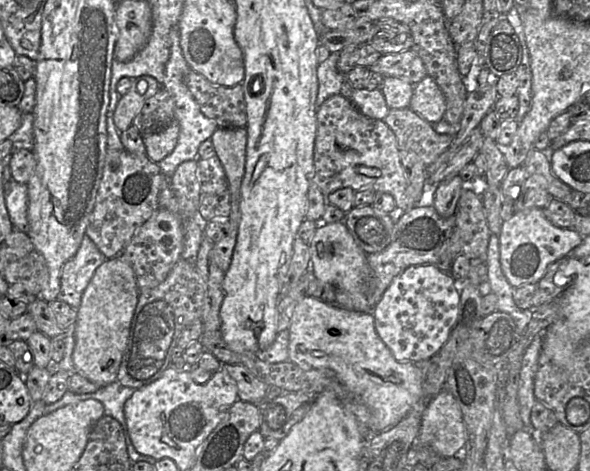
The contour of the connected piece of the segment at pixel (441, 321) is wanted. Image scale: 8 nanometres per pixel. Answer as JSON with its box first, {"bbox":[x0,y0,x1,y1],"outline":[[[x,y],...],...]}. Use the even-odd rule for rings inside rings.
{"bbox":[374,264,459,361],"outline":[[[430,264],[409,266],[392,280],[374,306],[376,332],[397,361],[430,359],[449,339],[458,319],[459,302],[451,273]]]}

